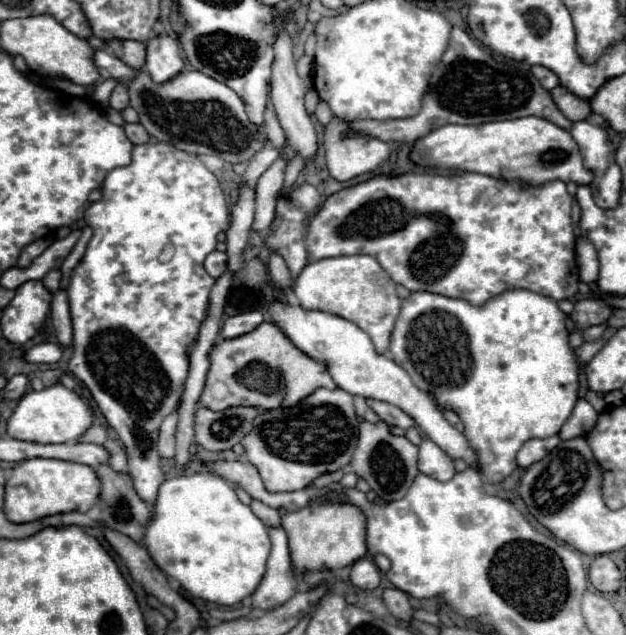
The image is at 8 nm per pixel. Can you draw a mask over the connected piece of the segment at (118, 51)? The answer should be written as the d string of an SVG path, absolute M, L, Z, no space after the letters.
M111 41L109 49L129 67L141 69L147 59L147 45L141 41Z

